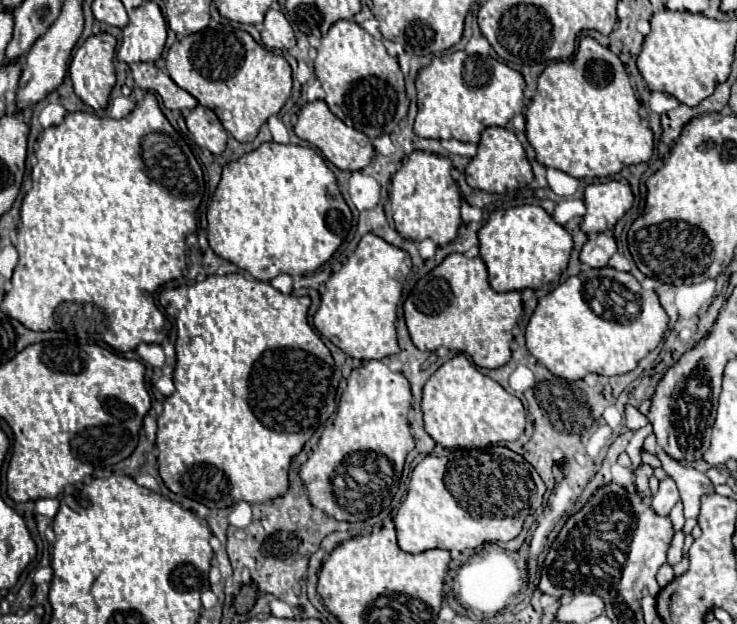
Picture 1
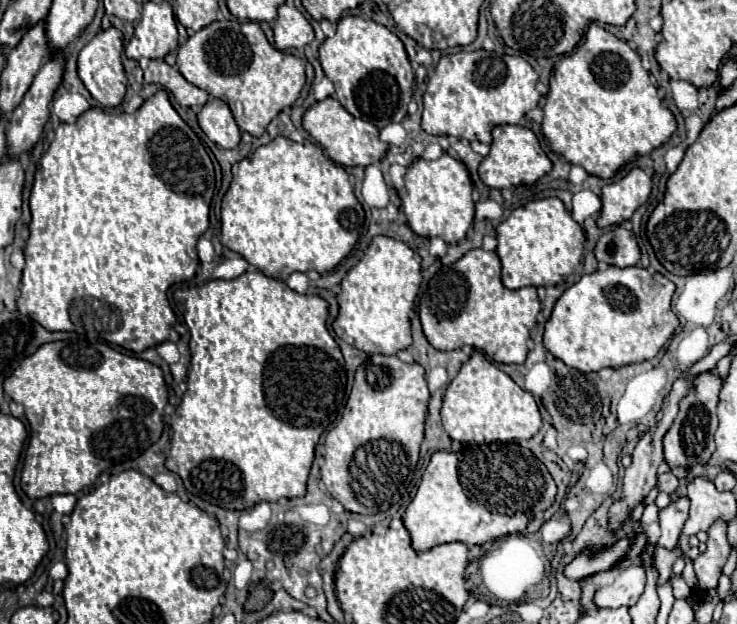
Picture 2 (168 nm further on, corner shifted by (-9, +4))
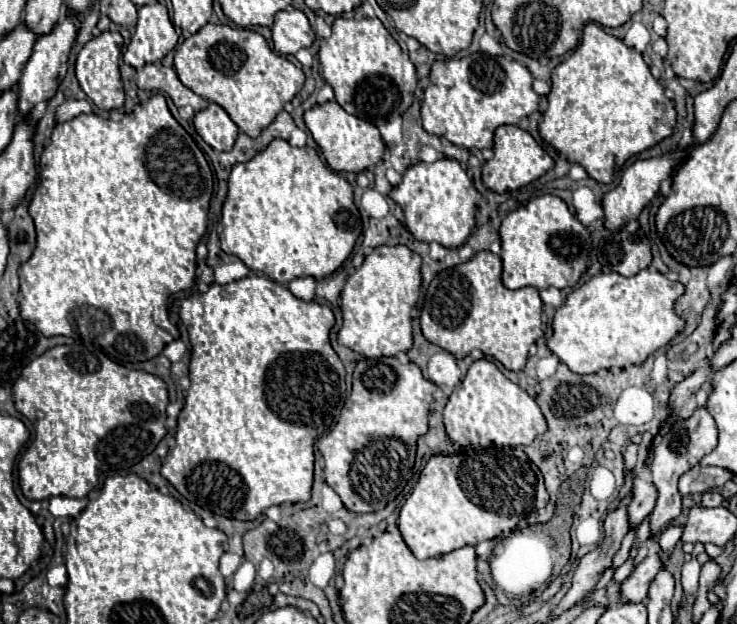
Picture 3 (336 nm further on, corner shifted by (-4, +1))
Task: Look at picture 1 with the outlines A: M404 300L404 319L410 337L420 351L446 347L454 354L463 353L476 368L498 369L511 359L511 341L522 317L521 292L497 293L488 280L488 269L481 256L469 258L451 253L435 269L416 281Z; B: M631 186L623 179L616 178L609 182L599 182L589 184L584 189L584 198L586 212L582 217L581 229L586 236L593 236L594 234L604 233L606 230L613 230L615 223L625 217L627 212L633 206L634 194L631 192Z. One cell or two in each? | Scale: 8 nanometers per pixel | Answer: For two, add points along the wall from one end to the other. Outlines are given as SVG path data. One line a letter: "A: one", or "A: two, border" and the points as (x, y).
A: one
B: one

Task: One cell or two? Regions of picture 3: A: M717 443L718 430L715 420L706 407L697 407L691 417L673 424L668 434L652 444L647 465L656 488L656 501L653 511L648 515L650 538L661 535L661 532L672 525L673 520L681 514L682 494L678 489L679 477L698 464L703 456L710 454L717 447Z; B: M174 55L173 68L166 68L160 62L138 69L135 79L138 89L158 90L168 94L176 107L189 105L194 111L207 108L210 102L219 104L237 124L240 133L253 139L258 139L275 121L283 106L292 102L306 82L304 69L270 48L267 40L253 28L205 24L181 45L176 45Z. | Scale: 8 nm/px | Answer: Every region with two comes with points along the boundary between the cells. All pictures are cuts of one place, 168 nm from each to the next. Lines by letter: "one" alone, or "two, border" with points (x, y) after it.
A: one
B: two, border (174, 67), (176, 75), (187, 87), (210, 101)

